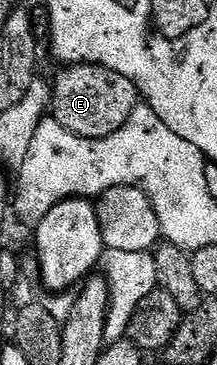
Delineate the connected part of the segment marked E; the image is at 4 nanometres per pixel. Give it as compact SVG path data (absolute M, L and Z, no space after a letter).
M74 63L65 66L51 80L52 101L51 118L62 125L70 133L87 139L110 137L110 133L118 133L122 125L134 113L137 103L141 102L140 93L130 77L122 77L122 73L114 73L114 69L106 69L93 63Z

